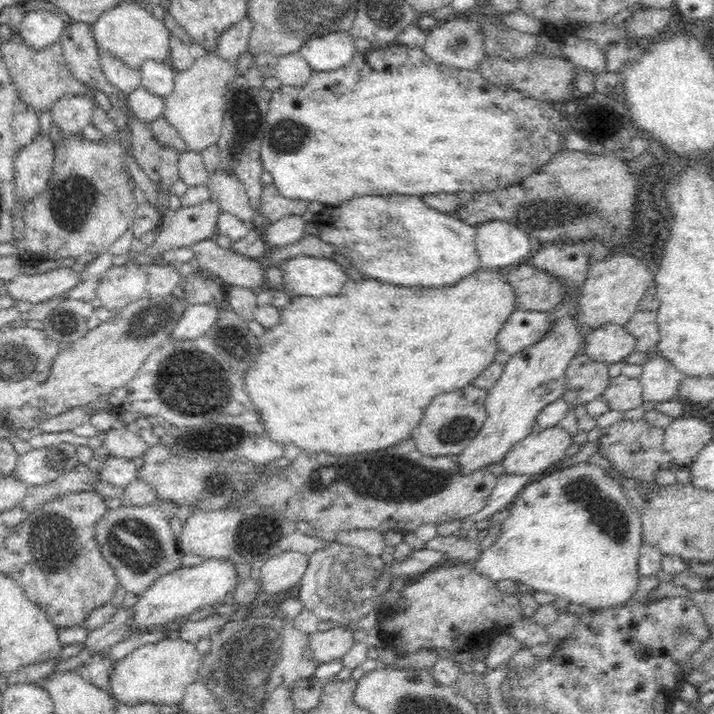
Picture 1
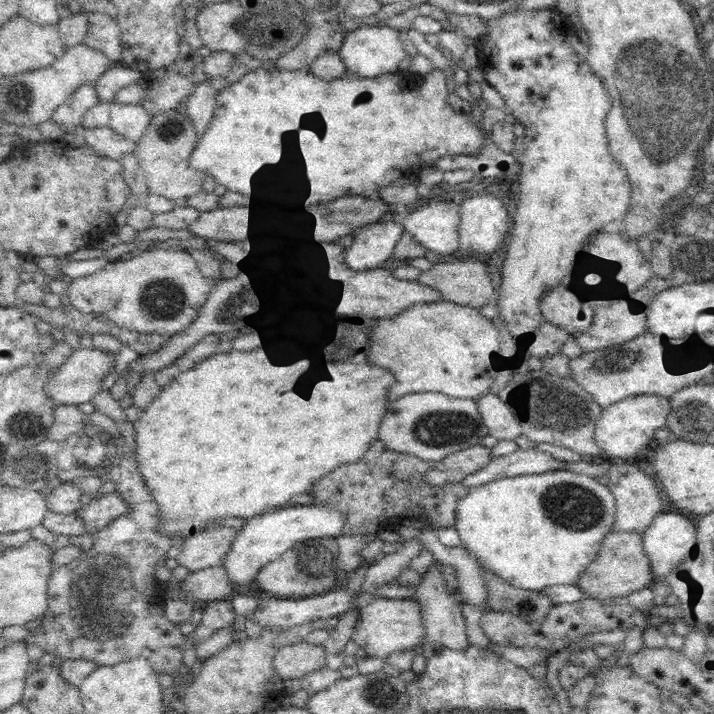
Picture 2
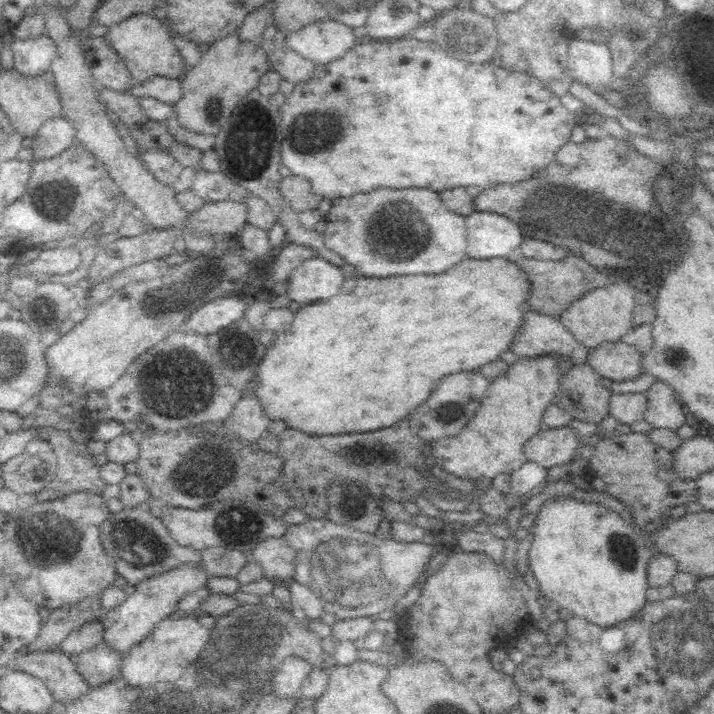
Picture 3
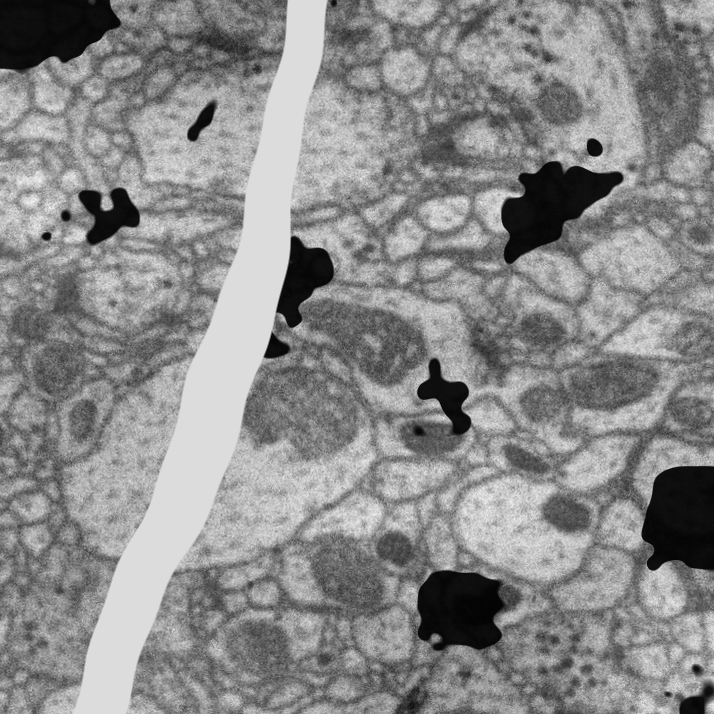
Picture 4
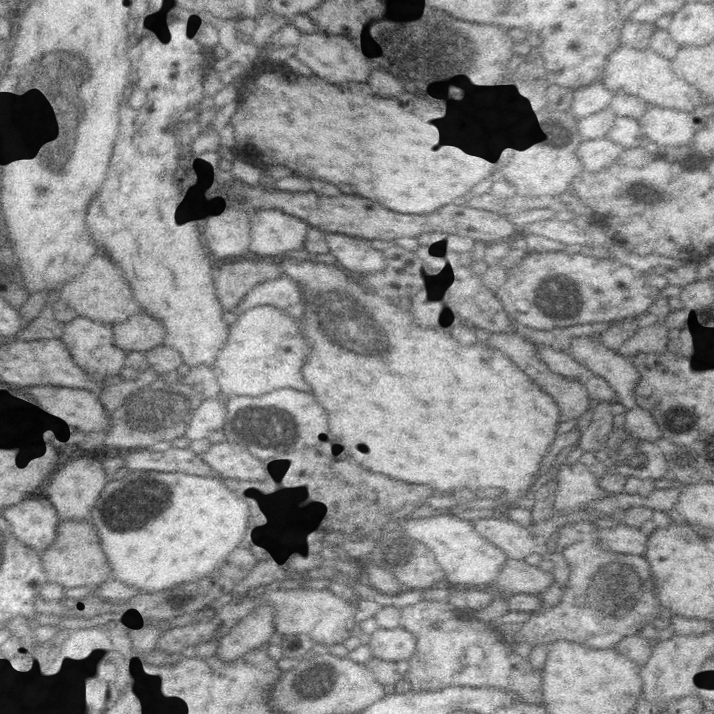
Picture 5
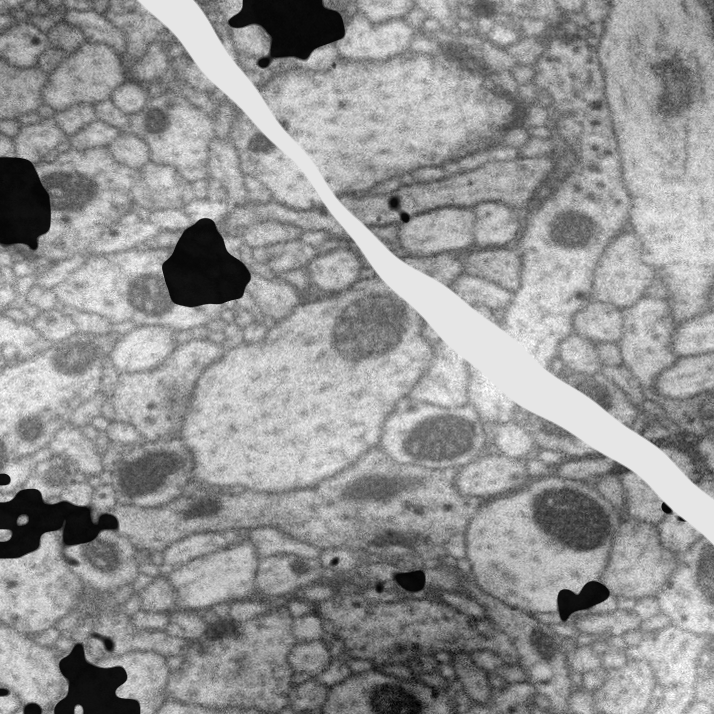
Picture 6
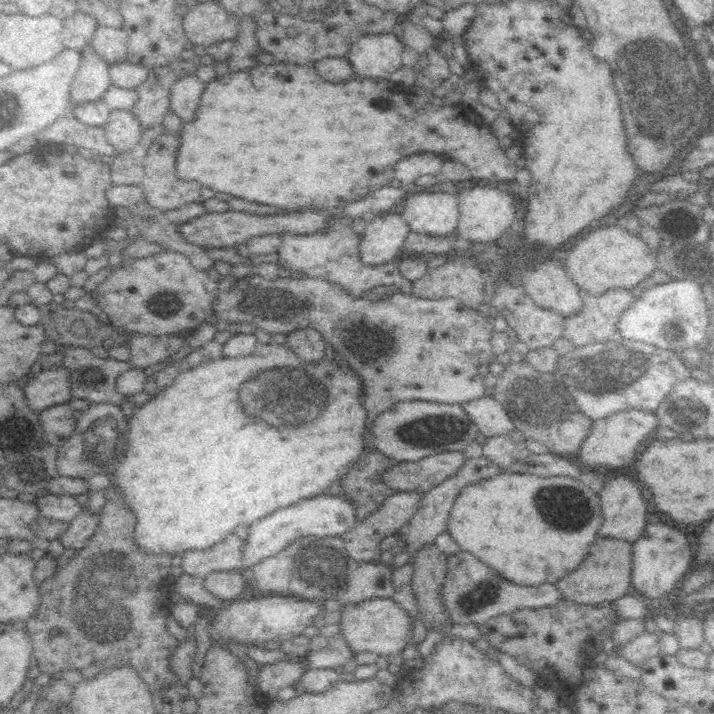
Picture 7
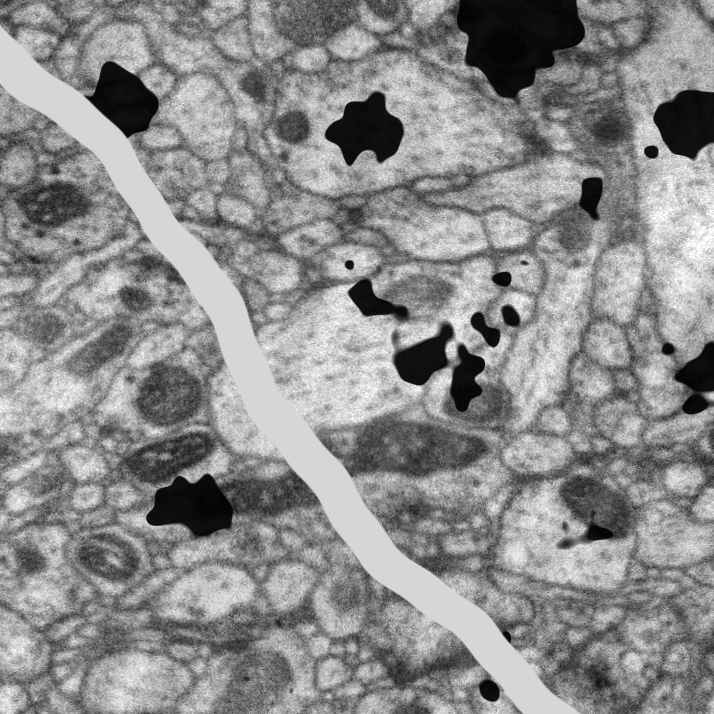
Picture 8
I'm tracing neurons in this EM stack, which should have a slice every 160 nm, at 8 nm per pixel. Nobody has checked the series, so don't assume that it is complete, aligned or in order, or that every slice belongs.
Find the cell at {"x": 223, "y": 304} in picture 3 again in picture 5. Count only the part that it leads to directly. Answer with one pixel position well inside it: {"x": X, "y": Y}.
{"x": 592, "y": 355}

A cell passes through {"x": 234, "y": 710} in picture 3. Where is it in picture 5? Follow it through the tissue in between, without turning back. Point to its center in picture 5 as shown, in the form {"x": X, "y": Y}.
{"x": 441, "y": 636}

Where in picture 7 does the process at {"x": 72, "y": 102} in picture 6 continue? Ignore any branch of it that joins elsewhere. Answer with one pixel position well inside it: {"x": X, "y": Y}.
{"x": 4, "y": 110}

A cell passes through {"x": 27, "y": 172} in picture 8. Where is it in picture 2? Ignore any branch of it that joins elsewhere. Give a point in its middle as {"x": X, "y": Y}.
{"x": 68, "y": 115}

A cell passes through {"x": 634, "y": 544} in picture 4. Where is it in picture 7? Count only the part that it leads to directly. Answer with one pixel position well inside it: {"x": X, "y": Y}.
{"x": 626, "y": 514}

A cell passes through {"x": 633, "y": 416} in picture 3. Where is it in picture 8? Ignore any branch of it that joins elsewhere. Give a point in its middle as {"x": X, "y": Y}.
{"x": 619, "y": 422}

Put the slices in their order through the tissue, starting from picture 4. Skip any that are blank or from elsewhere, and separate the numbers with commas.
4, 7, 2, 5, 6, 8, 1, 3

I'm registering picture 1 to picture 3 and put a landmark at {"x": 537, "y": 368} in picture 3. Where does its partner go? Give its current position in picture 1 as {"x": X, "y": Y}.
{"x": 544, "y": 367}

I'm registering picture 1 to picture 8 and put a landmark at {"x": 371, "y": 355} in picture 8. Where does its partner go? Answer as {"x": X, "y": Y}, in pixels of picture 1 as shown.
{"x": 359, "y": 387}

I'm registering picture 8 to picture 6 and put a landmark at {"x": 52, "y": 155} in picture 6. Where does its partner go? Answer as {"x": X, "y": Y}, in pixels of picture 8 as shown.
{"x": 42, "y": 165}

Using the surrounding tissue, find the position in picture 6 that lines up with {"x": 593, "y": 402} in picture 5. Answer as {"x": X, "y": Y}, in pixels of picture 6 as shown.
{"x": 114, "y": 410}

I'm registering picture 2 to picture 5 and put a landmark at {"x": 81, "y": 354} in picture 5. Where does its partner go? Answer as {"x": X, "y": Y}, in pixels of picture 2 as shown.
{"x": 635, "y": 345}

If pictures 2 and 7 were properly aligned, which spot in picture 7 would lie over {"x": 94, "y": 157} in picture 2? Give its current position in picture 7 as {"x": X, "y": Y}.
{"x": 94, "y": 157}

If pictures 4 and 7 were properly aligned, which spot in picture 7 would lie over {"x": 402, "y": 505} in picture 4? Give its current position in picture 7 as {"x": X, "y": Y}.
{"x": 383, "y": 500}

